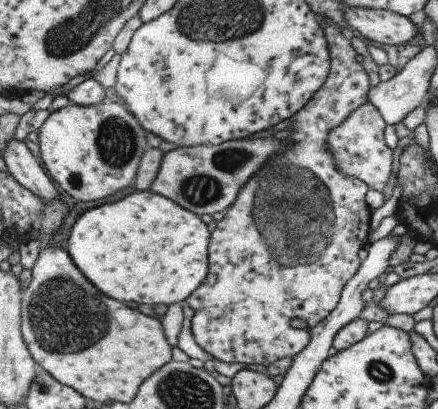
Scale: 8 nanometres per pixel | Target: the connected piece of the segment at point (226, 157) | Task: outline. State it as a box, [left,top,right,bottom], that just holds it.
[149,137,287,215]

